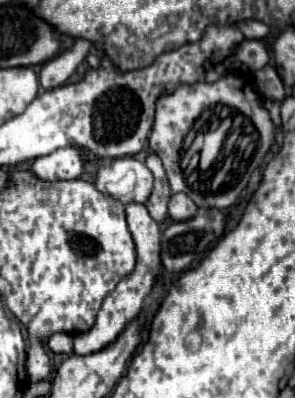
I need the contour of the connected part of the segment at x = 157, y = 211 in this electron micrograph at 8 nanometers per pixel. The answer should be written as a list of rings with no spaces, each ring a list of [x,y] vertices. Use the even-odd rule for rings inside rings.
[[[149,155],[147,157],[147,167],[153,171],[155,175],[155,187],[153,187],[153,193],[149,197],[149,201],[145,203],[149,215],[157,221],[157,223],[163,223],[169,213],[167,213],[167,205],[169,205],[169,199],[171,199],[171,187],[169,187],[169,181],[167,181],[167,175],[165,175],[165,169],[161,165],[161,159],[157,155]]]

